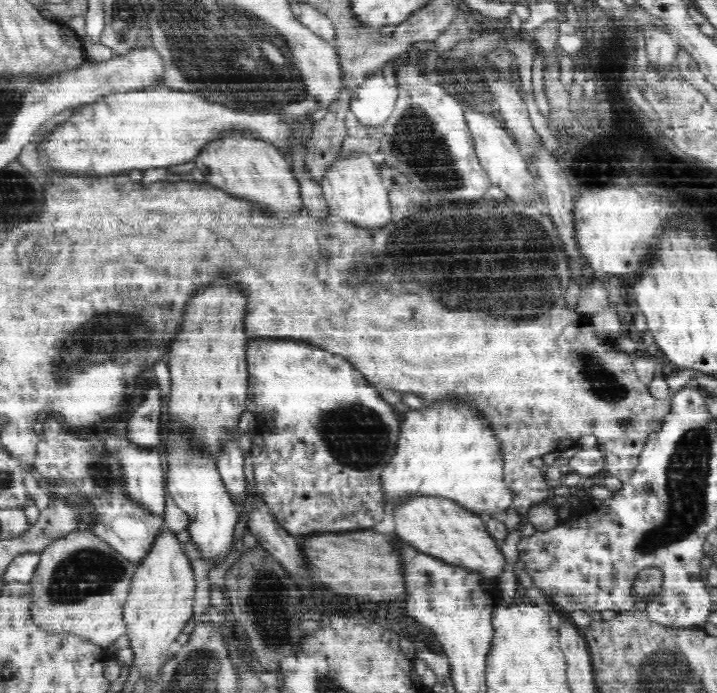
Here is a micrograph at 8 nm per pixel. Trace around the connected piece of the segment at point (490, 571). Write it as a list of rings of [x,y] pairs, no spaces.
[[[437,496],[404,500],[404,504],[394,508],[395,535],[402,543],[445,564],[476,570],[486,578],[498,578],[504,571],[506,561],[496,550],[495,538],[488,533],[485,521],[484,517],[465,511],[460,504],[438,499]]]

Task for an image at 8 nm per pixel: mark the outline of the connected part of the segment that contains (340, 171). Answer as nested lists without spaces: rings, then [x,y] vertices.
[[[353,153],[350,154],[350,158],[338,157],[319,183],[330,215],[362,228],[380,228],[390,224],[393,214],[388,188],[382,183],[380,170],[373,158],[367,153]]]

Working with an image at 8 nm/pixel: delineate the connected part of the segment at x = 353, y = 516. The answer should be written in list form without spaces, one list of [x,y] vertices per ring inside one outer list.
[[[254,339],[250,340],[246,346],[247,371],[249,372],[247,410],[256,416],[269,414],[268,423],[272,426],[270,431],[257,434],[261,450],[258,456],[253,457],[255,490],[264,500],[269,511],[273,513],[273,517],[280,527],[296,538],[371,529],[375,524],[384,520],[384,491],[381,490],[380,476],[382,468],[388,464],[395,453],[398,434],[400,434],[400,420],[394,414],[392,406],[380,398],[376,388],[372,384],[368,384],[364,376],[358,370],[354,370],[354,366],[348,360],[344,360],[338,354],[326,352],[326,349],[306,346],[300,342],[284,339]]]

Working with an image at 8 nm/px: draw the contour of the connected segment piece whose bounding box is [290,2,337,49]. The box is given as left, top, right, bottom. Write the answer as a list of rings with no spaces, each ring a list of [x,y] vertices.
[[[295,2],[290,4],[291,11],[297,20],[316,35],[324,38],[332,49],[337,49],[335,29],[330,18],[308,3]]]

